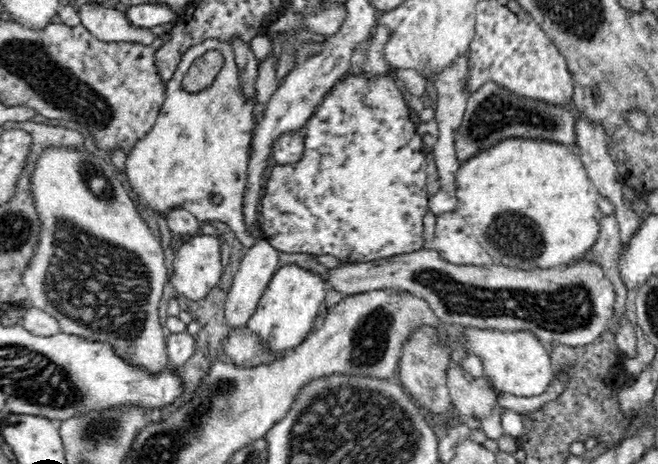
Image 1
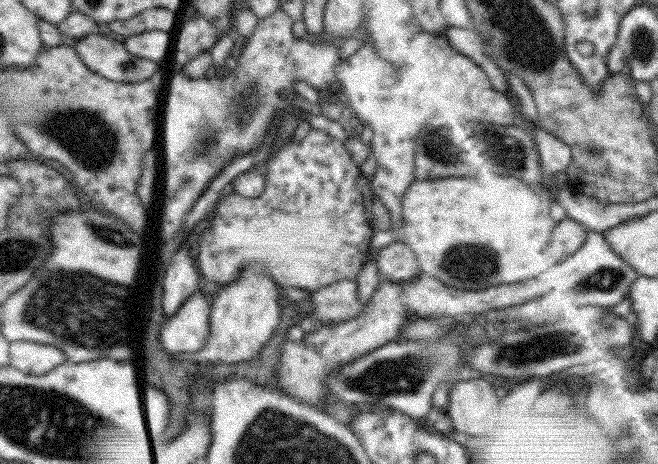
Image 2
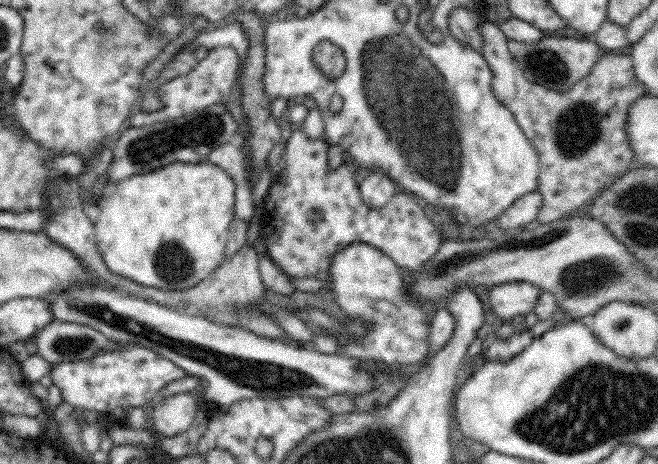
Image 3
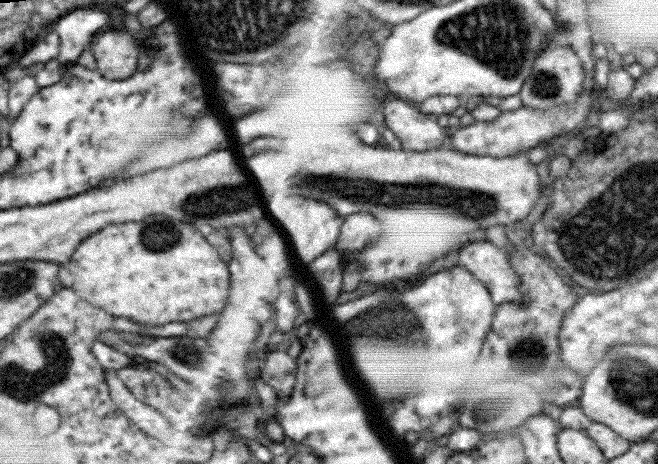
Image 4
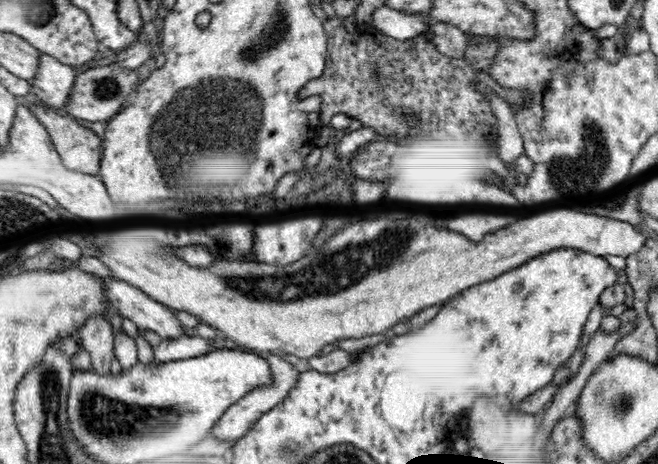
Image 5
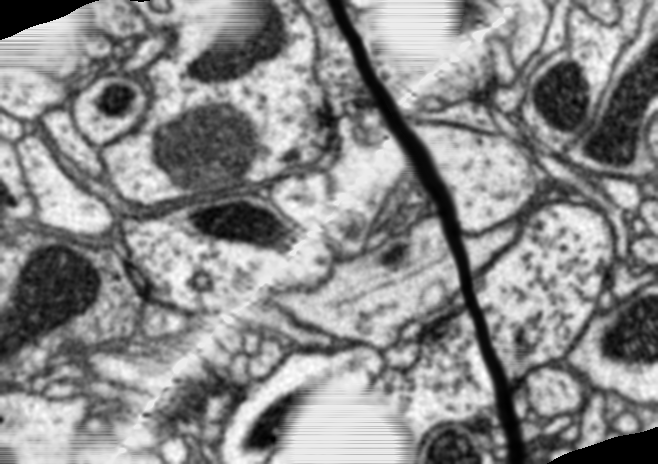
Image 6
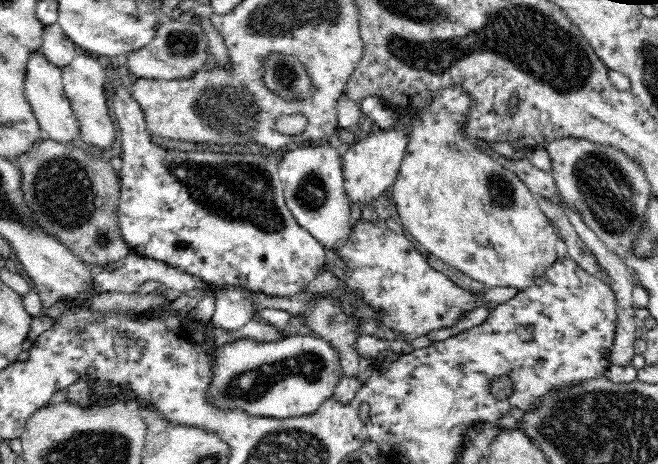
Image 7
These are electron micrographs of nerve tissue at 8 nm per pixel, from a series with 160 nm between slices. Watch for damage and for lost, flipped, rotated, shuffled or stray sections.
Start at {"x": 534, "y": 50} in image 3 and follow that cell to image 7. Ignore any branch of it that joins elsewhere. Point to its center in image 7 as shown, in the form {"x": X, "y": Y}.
{"x": 179, "y": 48}

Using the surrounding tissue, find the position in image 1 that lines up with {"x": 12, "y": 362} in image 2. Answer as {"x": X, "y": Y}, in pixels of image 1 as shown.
{"x": 36, "y": 335}

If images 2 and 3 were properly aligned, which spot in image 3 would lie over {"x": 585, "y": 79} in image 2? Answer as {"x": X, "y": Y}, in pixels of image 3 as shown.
{"x": 53, "y": 83}

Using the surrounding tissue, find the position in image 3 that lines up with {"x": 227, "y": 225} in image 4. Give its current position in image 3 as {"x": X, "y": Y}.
{"x": 236, "y": 269}

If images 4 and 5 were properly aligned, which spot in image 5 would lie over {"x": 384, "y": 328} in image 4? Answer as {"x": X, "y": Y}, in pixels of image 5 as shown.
{"x": 188, "y": 180}

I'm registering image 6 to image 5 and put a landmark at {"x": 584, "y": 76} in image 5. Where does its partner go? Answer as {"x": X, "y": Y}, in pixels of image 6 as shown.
{"x": 540, "y": 1}

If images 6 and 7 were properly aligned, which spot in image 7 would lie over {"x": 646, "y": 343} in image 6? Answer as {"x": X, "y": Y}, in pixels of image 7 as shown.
{"x": 627, "y": 442}

